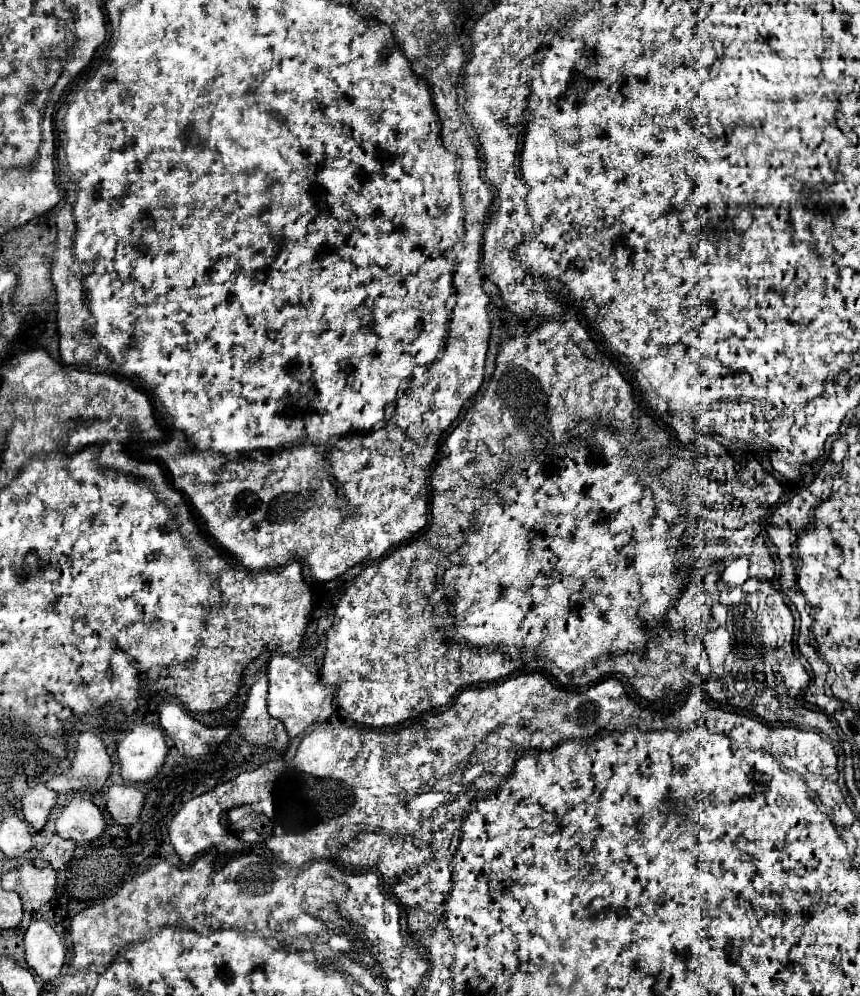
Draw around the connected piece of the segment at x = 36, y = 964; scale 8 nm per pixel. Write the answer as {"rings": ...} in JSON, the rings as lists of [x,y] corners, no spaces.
{"rings":[[[33,920],[25,932],[25,962],[43,980],[55,980],[65,962],[65,946],[49,922]]]}

